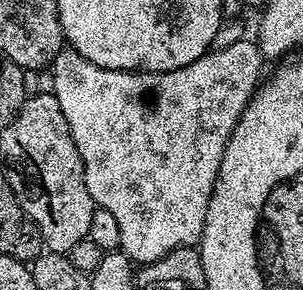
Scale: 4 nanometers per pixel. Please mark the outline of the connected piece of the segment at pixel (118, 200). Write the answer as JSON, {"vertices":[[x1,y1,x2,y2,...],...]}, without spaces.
{"vertices":[[244,40,230,44,229,48,220,51,208,50,193,64,185,64,185,68,177,68,169,72,140,72,138,70,106,70,89,60,82,58,76,50,64,48,60,50,49,67,51,74,50,93,54,94,57,104,61,104,61,112,65,112,65,124,69,124,69,132,73,136,73,144,83,161,85,172,85,184,89,188,89,196,96,207,107,210,116,218,121,231,121,244,119,250,126,254,135,264,146,264,161,260,169,252,173,252,182,246,198,247,199,237,205,228,205,212,209,208,211,193,215,187,215,178,219,174,219,165,223,159,223,149,227,146,227,137,233,132,241,112,247,107,247,101,255,92,264,73,265,59,258,45,254,41]]}

